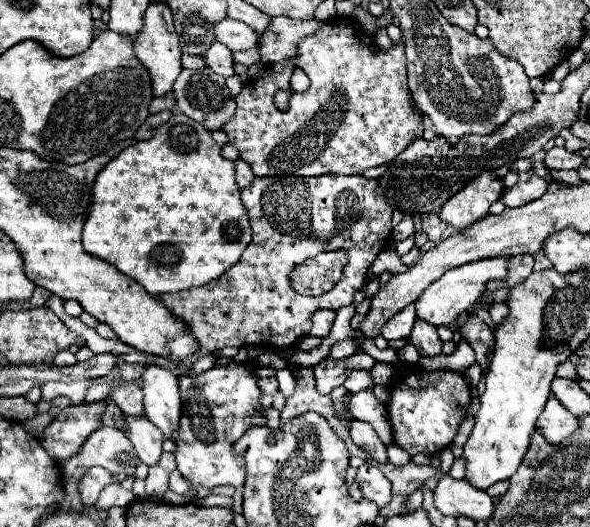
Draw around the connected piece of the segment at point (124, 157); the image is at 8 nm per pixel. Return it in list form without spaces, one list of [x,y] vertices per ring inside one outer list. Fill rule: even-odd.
[[[175,113],[163,127],[153,131],[151,139],[129,145],[111,163],[105,165],[105,169],[95,179],[93,201],[89,207],[89,215],[83,223],[83,249],[103,261],[113,263],[123,275],[129,275],[131,279],[141,283],[141,287],[145,287],[145,291],[151,295],[175,293],[175,291],[183,291],[183,289],[191,289],[191,287],[199,287],[199,285],[207,285],[207,283],[215,281],[219,275],[223,275],[231,265],[235,265],[239,261],[239,257],[241,257],[243,249],[249,245],[249,241],[251,241],[251,227],[249,227],[249,219],[247,219],[245,207],[239,197],[239,187],[235,183],[233,163],[221,157],[221,147],[213,141],[211,133],[201,123],[195,123],[193,119],[189,119],[183,113]]]

